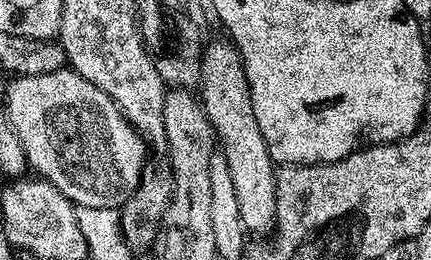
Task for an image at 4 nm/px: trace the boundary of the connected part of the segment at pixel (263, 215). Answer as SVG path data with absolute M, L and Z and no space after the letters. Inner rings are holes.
M211 38L202 48L202 108L214 130L220 154L228 161L228 173L232 173L232 186L236 188L236 205L240 205L240 221L247 236L270 237L276 230L276 164L268 153L268 145L264 145L264 133L260 133L256 113L252 113L248 77L238 48L229 38L221 38ZM229 107L230 115L226 115Z

